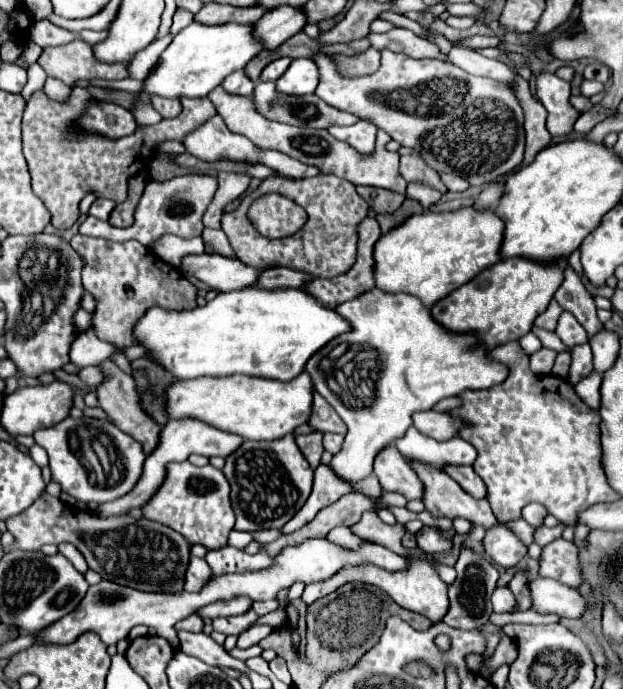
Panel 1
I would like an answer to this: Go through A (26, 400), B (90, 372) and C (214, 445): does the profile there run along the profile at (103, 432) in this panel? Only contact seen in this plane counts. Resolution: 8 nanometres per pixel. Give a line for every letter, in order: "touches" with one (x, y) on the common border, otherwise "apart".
A: touches (51, 426)
B: apart
C: touches (132, 487)

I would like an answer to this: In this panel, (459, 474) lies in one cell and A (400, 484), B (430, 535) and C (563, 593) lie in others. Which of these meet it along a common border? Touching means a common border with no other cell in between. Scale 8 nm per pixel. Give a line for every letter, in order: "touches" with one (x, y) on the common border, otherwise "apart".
A: apart
B: apart
C: apart

